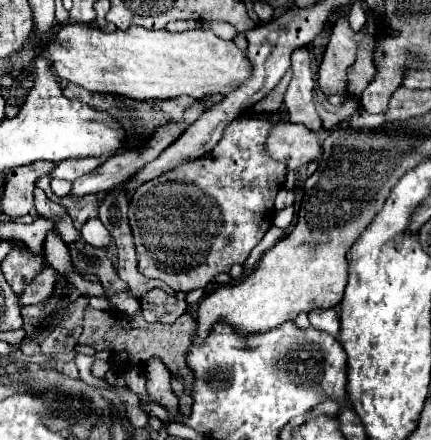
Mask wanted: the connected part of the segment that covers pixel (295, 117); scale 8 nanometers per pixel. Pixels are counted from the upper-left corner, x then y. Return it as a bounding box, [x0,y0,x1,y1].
[284,47,322,131]

